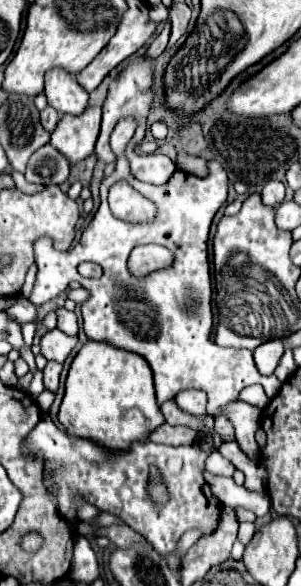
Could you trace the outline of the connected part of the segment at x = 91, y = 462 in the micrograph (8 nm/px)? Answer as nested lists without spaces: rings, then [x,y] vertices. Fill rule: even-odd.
[[[50,417],[42,419],[22,443],[26,455],[40,453],[44,471],[48,471],[48,485],[58,495],[62,517],[76,517],[78,493],[84,501],[120,517],[130,528],[146,537],[158,553],[172,553],[184,531],[200,527],[206,533],[216,529],[220,517],[220,503],[206,485],[202,471],[206,453],[198,447],[168,447],[152,441],[136,441],[124,451],[110,451],[92,439],[76,437],[56,427]],[[150,465],[158,467],[160,479],[168,489],[168,501],[156,503],[148,493]]]

